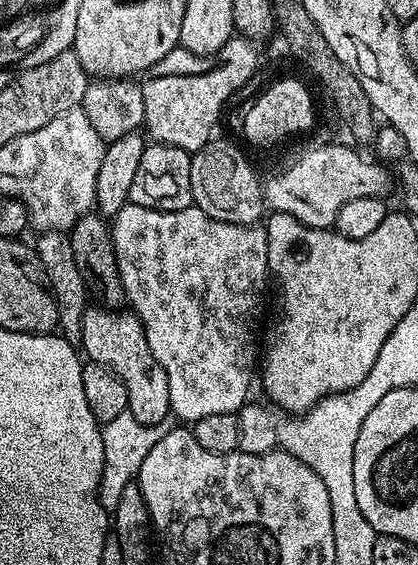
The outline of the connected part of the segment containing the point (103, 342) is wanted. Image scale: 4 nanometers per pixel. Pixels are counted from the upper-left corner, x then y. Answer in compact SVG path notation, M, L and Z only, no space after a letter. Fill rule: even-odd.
M88 306L84 310L81 332L82 355L92 364L100 364L113 370L113 374L117 374L117 378L125 382L127 411L133 414L133 418L137 418L137 422L159 424L172 415L169 402L169 378L165 378L165 370L161 370L161 362L153 358L153 350L149 350L145 330L134 312Z

